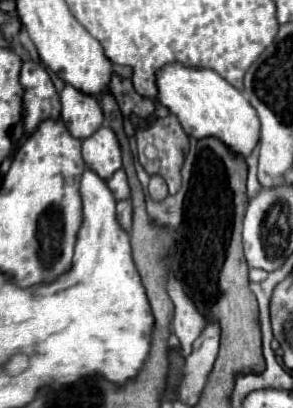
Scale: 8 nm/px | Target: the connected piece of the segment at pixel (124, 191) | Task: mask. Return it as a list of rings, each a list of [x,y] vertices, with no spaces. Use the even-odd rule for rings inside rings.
[[[120,168],[108,182],[108,188],[112,190],[116,200],[126,200],[130,198],[130,188],[128,188],[128,180],[126,180],[126,172]]]

